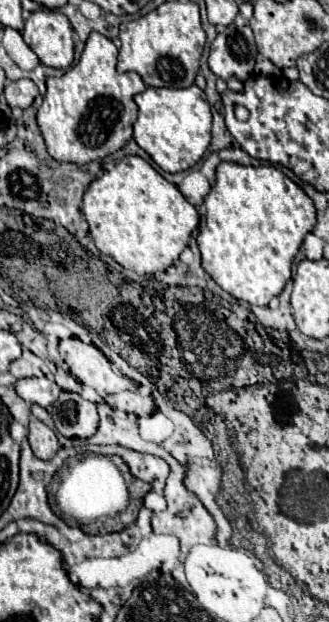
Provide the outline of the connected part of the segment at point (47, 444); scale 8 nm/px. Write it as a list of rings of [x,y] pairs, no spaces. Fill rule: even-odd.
[[[36,417],[30,419],[28,441],[38,459],[52,459],[54,453],[60,449],[56,433],[50,427],[46,427],[42,421],[38,421]]]

